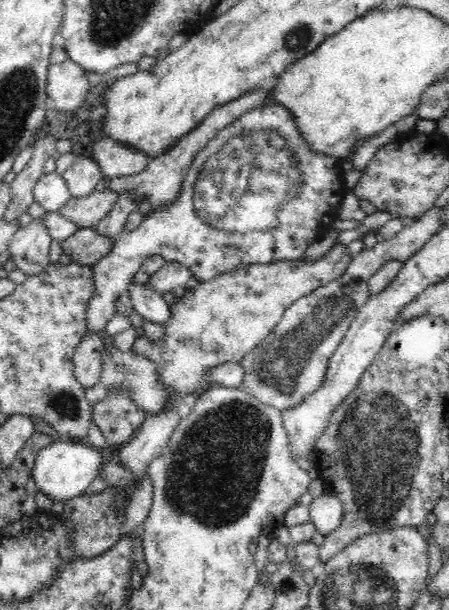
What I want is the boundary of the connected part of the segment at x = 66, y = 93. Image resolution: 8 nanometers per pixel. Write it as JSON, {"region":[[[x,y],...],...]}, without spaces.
{"region":[[[73,60],[50,64],[47,72],[47,96],[50,96],[56,110],[78,110],[90,84],[86,71]]]}

